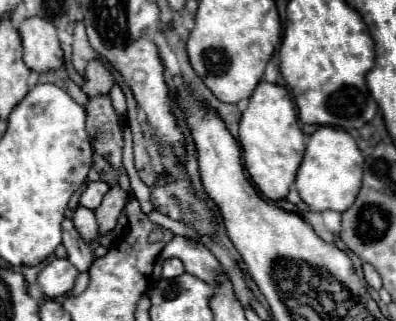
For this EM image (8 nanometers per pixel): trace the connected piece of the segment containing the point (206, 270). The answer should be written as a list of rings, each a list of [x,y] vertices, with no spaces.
[[[175,235],[165,245],[165,249],[161,251],[161,257],[163,259],[169,259],[169,257],[181,259],[187,273],[199,277],[201,281],[205,281],[209,285],[215,285],[215,275],[221,269],[221,263],[215,259],[215,255],[203,243],[199,243],[197,239],[181,237],[181,235]]]

